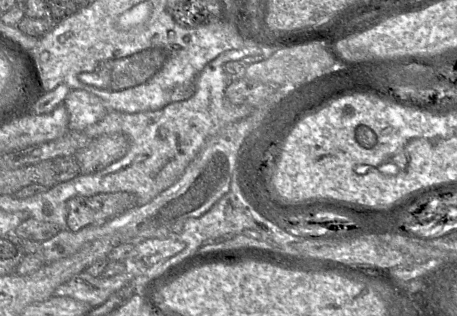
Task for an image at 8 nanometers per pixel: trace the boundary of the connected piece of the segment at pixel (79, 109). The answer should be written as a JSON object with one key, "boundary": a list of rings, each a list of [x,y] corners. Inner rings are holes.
{"boundary":[[[71,90],[63,104],[69,115],[69,130],[84,131],[108,112],[98,96],[85,90]]]}

